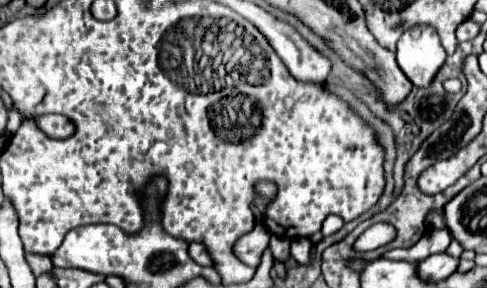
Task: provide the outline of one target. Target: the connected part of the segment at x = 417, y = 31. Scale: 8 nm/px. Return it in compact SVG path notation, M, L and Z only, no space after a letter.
M413 26L397 42L397 64L413 86L427 88L445 58L447 54L431 26Z

